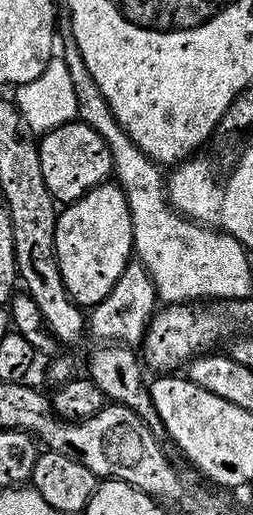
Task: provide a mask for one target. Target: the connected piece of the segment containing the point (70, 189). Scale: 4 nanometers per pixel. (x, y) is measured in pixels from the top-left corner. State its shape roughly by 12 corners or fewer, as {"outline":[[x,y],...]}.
{"outline":[[86,123],[49,143],[45,186],[62,206],[114,174],[107,141]]}

